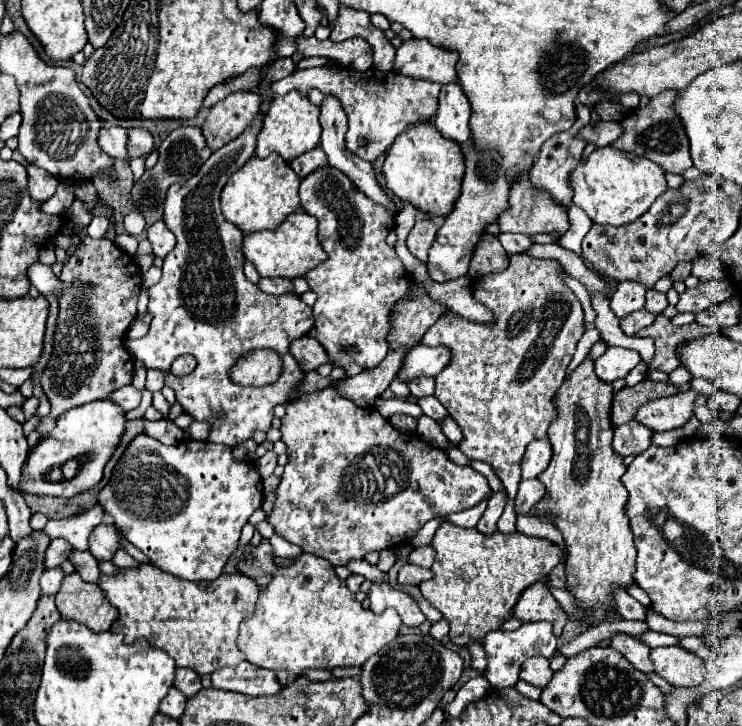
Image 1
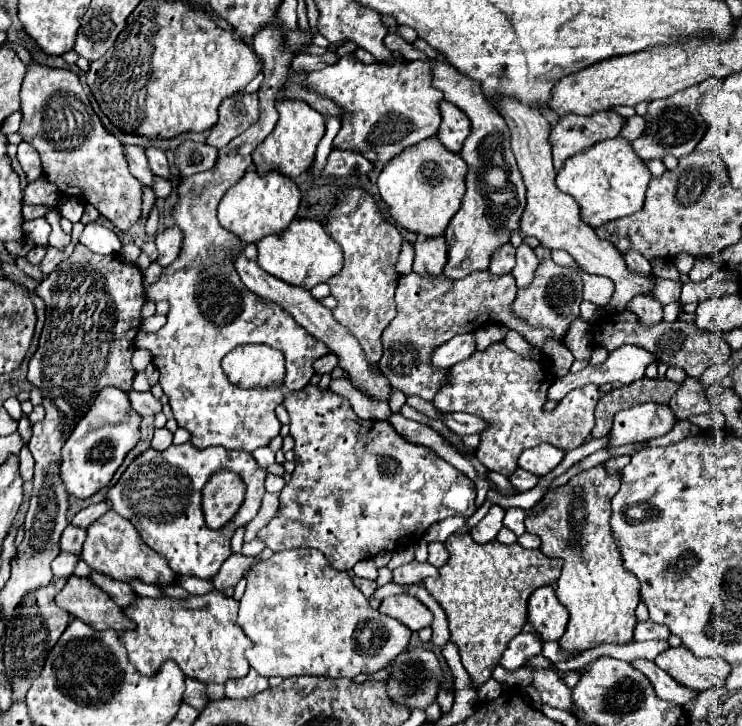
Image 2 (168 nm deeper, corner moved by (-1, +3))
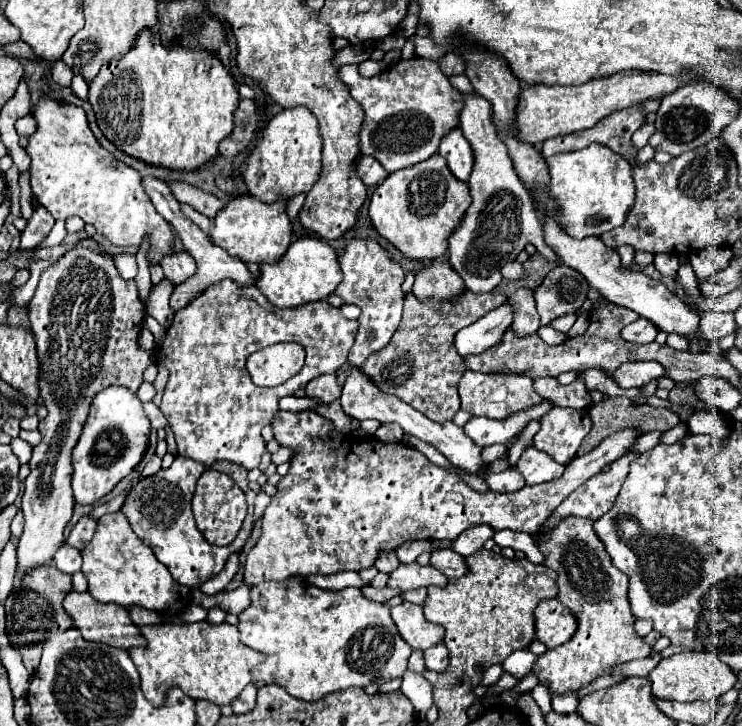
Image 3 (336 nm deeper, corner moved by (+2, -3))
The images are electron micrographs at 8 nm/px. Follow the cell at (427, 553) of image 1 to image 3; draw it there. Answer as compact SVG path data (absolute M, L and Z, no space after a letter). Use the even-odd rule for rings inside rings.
M437 549L431 553L431 565L435 569L439 569L441 573L445 573L449 579L455 579L455 577L463 577L467 573L467 563L465 559L451 551L451 549Z

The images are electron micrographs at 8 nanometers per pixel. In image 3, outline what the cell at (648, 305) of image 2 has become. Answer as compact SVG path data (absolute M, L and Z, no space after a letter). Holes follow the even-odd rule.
M639 317L635 323L631 323L631 325L623 327L623 331L621 331L621 337L623 337L625 341L639 343L639 345L645 345L645 343L651 343L651 341L655 341L653 333L651 333L651 335L647 335L647 333L649 333L649 331L653 331L653 329L655 329L655 327L653 327L653 323L651 323L651 321L645 321L643 317Z

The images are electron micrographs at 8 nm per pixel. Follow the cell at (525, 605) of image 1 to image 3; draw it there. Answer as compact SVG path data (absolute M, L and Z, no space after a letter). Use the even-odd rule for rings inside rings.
M547 599L535 609L535 629L537 639L545 643L547 649L553 649L571 641L577 631L577 617L573 617L571 609L561 605L561 601Z

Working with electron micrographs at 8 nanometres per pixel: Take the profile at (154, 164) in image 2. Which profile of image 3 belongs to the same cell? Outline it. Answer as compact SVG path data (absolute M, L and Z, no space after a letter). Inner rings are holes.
M171 183L169 187L171 187L171 191L173 191L173 195L177 197L179 203L191 205L195 211L199 211L201 215L205 215L209 219L213 219L225 207L223 201L219 201L217 197L213 197L213 195L209 195L209 193L205 193L205 191L197 189L197 187L193 187L193 185Z

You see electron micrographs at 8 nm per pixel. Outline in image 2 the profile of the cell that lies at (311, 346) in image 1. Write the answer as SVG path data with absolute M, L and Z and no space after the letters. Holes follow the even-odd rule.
M328 353L328 355L322 355L320 359L316 359L316 363L314 363L314 371L316 373L330 373L334 367L338 365L338 359L332 355L332 353Z

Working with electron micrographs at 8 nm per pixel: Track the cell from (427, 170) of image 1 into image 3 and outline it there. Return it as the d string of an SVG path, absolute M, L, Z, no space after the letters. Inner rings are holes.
M435 155L413 167L395 171L379 183L369 201L369 217L377 233L407 259L433 261L447 251L447 239L459 227L469 205L469 187L453 177L441 155Z

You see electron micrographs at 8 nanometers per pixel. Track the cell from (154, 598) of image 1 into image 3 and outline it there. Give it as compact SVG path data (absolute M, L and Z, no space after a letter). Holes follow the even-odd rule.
M189 623L189 625L145 625L141 627L147 647L133 647L129 655L139 669L141 689L151 705L161 707L165 695L171 687L179 687L191 699L205 699L215 705L231 705L235 697L241 695L251 681L251 669L265 661L265 655L245 647L239 641L239 631L235 625L207 625Z

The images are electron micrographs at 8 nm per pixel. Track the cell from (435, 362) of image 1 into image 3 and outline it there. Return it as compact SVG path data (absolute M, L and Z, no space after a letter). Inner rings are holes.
M505 301L497 309L489 311L485 317L479 317L473 325L461 329L455 337L455 347L459 355L477 355L493 345L501 343L505 329L513 323L513 303Z

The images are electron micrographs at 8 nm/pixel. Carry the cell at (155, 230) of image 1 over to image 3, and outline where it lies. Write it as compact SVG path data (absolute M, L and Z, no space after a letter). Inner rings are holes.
M173 253L169 257L163 257L161 261L161 267L165 271L165 277L173 283L173 285L179 285L183 283L185 279L193 277L193 273L197 271L195 267L195 261L189 253Z

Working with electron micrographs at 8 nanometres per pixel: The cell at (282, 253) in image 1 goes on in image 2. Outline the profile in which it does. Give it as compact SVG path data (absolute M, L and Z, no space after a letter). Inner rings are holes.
M294 219L290 227L284 231L284 235L268 235L260 239L256 247L258 265L266 273L304 289L312 289L314 285L328 281L342 267L342 251L338 243L332 237L328 237L322 223L314 219Z

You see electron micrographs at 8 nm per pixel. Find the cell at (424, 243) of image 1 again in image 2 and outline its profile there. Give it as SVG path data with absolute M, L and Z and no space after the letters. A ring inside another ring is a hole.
M432 237L414 243L414 271L420 275L442 275L446 263L444 237Z

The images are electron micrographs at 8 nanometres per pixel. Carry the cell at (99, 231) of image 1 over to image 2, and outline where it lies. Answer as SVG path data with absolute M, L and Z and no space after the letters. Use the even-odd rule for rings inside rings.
M92 221L84 227L84 231L80 235L80 243L100 255L112 255L122 249L118 235L112 229L100 225L98 221Z

